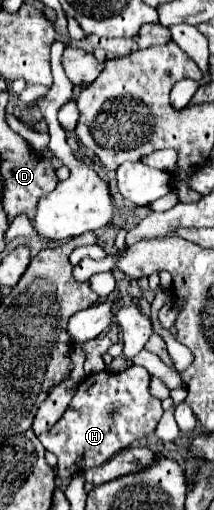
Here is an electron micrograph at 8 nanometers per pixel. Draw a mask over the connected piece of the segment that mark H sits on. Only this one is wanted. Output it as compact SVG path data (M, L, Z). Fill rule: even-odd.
M130 366L122 373L104 370L90 374L78 384L64 416L50 432L38 436L42 446L58 458L58 476L70 478L76 472L88 470L88 466L100 466L100 462L106 462L112 454L156 430L162 406L160 400L148 392L148 382L150 374L144 368Z

